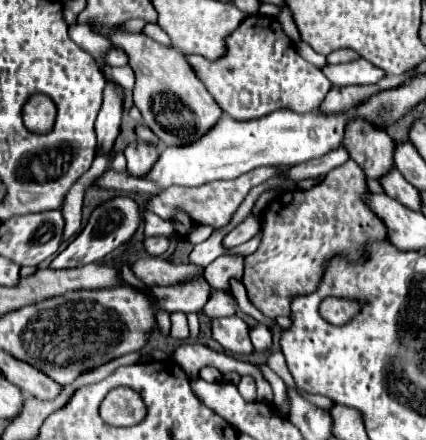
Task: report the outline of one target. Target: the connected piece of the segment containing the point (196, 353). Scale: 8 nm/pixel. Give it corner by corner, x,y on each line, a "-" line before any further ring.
194,343
180,345
170,357
172,357
172,361
176,361
184,369
184,373
190,379
198,377
202,367
216,367
220,373
238,371
240,375
250,375
250,371
254,371
254,365
230,359
224,353
216,353
204,345
194,345

